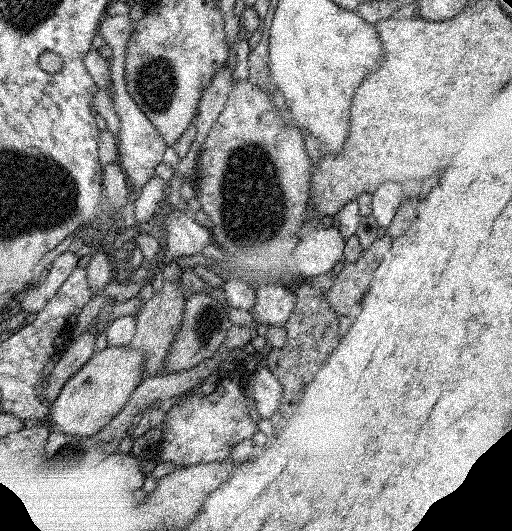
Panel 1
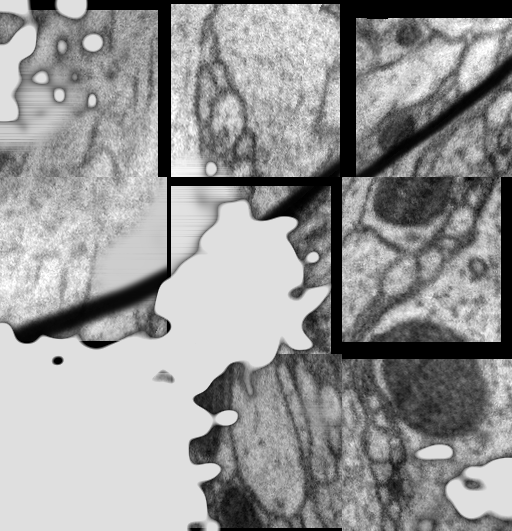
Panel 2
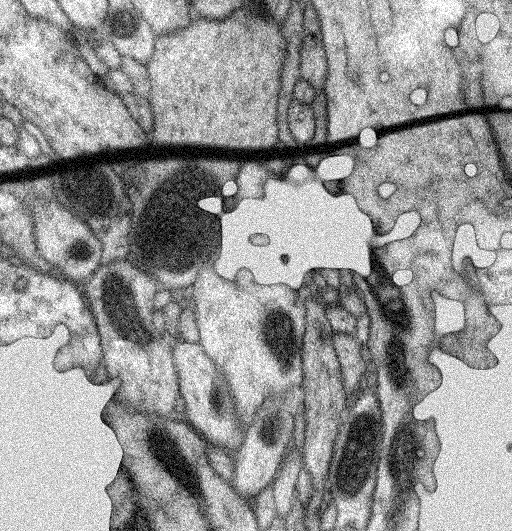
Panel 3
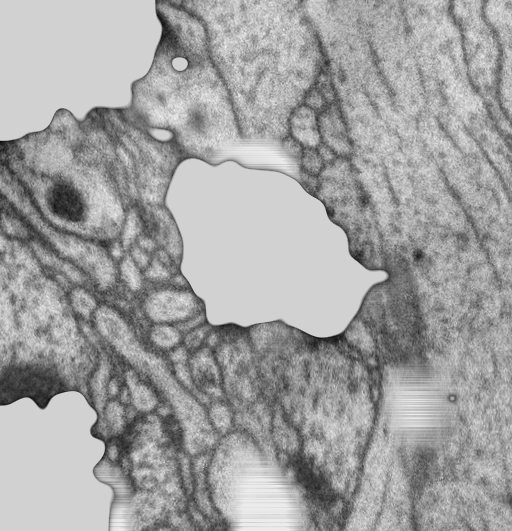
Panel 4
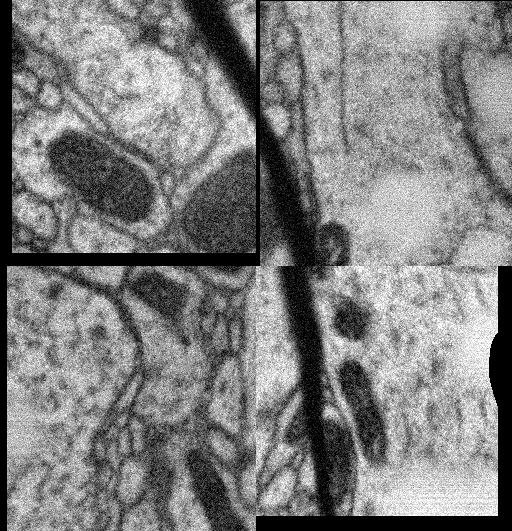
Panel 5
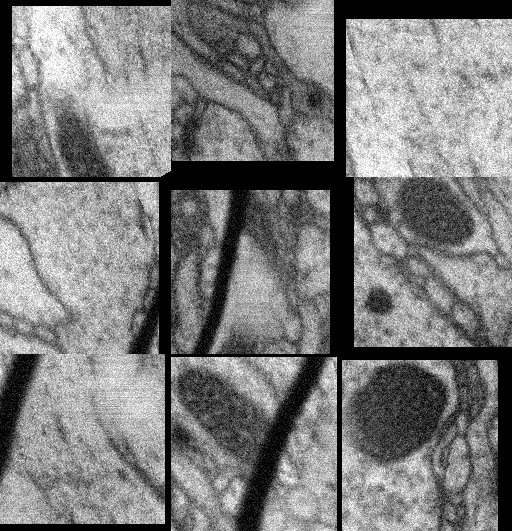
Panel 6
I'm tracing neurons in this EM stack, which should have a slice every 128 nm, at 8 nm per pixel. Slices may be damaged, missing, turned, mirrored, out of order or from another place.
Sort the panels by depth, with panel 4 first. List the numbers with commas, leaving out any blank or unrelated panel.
4, 1, 6, 2, 5, 3

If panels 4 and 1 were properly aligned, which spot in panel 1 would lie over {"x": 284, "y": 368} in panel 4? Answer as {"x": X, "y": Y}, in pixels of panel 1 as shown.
{"x": 193, "y": 354}

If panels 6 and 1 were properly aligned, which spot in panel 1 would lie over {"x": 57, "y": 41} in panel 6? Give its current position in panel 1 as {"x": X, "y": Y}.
{"x": 283, "y": 452}

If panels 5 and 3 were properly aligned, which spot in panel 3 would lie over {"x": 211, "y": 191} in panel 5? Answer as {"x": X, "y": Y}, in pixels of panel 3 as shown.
{"x": 169, "y": 195}

